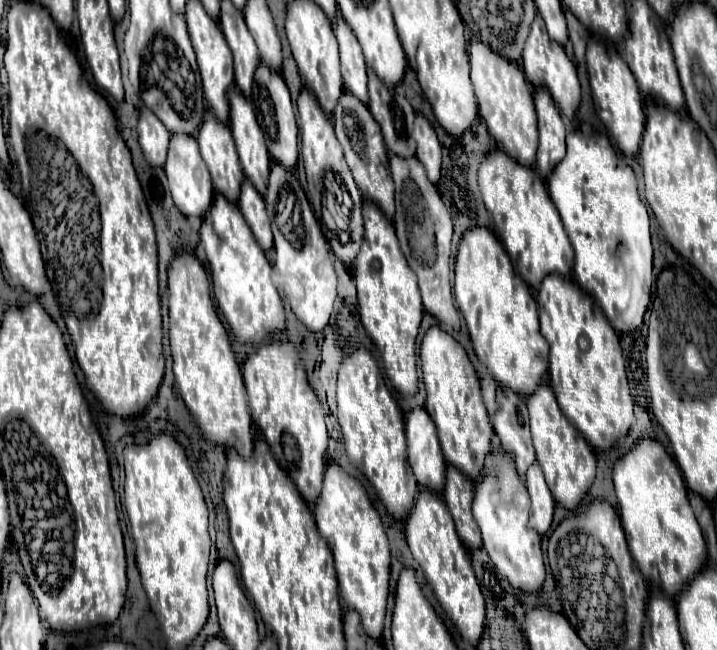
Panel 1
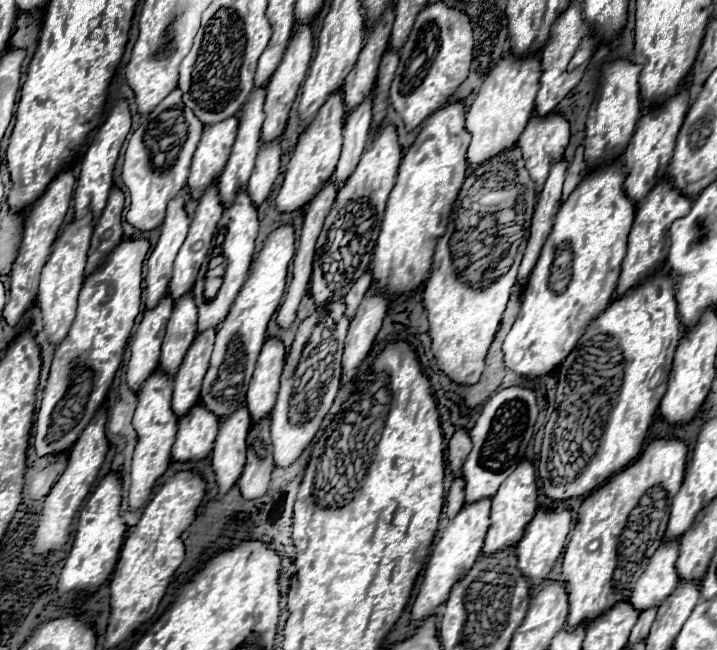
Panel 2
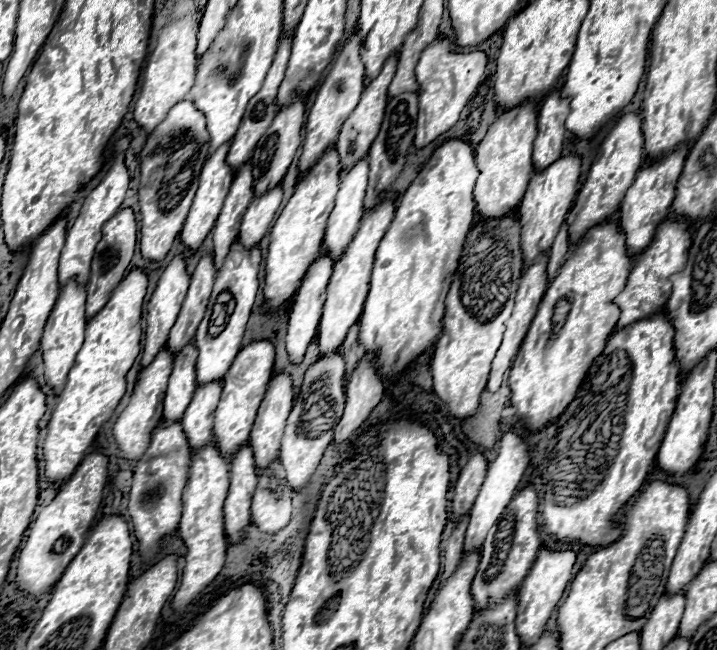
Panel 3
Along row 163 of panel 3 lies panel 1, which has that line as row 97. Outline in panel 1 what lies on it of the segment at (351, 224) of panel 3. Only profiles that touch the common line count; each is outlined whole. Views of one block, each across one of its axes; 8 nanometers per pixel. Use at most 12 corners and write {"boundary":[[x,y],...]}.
{"boundary":[[336,14],[342,78],[348,92],[368,102],[366,60],[354,32]]}

